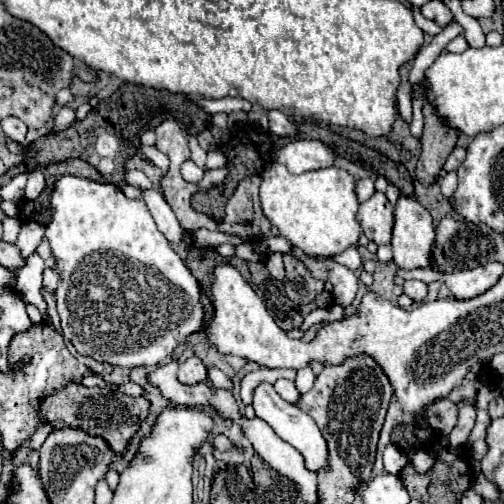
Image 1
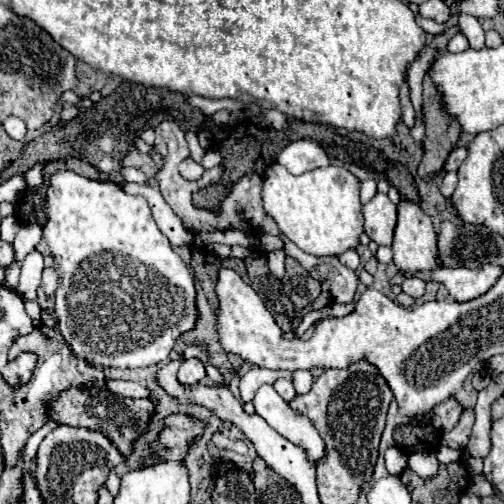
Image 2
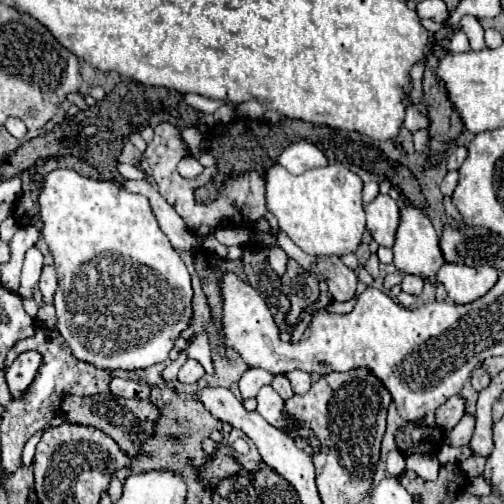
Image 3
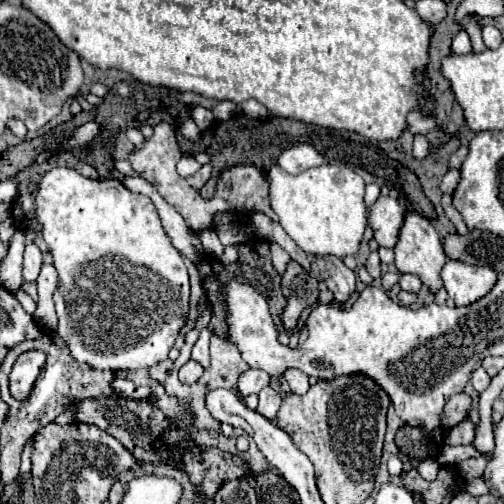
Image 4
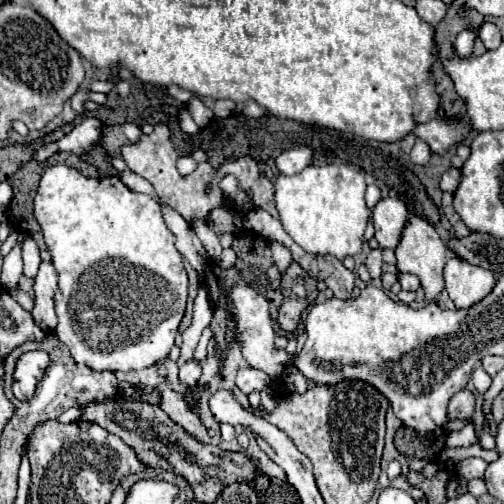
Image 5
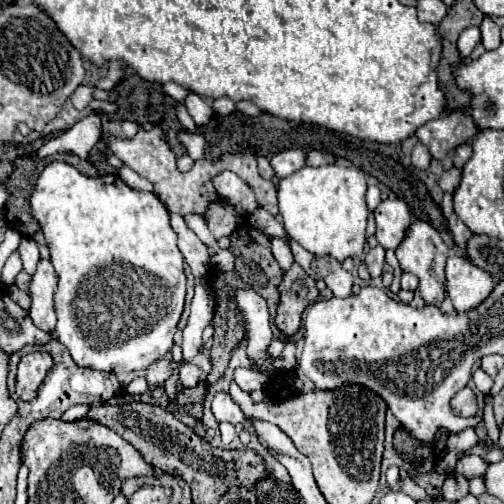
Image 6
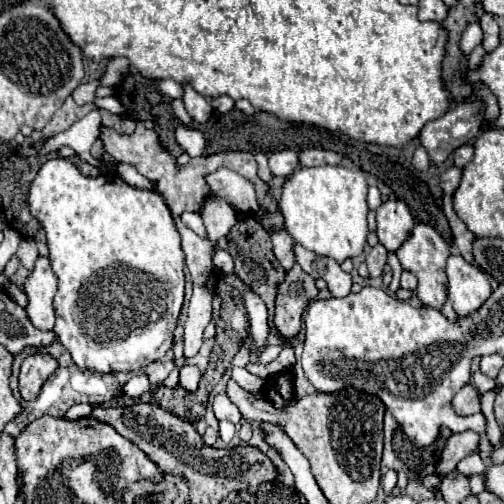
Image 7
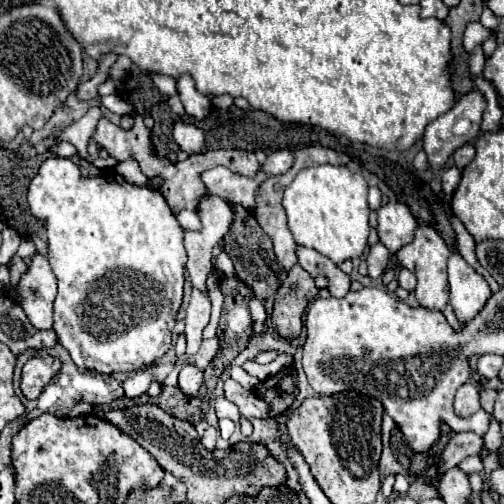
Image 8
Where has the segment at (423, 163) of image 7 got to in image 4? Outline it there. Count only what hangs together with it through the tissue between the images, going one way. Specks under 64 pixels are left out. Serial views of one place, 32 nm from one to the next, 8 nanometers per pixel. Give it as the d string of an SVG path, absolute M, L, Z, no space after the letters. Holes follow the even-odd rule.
M414 136L414 150L412 150L412 156L416 158L416 160L424 160L426 156L430 154L430 144L428 144L428 140L424 140L424 136Z

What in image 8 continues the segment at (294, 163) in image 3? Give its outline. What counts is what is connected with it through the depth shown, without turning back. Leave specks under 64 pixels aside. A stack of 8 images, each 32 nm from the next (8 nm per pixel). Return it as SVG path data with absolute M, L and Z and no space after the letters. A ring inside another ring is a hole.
M278 150L278 152L272 152L266 162L260 166L262 172L266 172L268 176L276 176L276 174L284 174L290 170L292 166L292 154L288 150Z

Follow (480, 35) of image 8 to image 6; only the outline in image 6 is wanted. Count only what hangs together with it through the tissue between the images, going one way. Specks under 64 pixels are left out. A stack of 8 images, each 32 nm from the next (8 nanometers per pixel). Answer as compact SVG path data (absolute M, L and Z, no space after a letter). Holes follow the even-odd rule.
M470 26L470 28L466 28L462 34L460 34L460 38L458 38L458 50L460 50L460 54L466 58L466 56L470 56L470 52L474 50L474 46L480 42L480 28L478 26Z

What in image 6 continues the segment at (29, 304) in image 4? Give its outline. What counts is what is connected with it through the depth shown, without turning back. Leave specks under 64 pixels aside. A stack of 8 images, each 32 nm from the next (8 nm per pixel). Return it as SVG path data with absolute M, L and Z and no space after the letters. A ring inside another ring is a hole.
M12 284L12 286L8 286L8 294L10 294L10 296L12 296L12 300L14 300L14 302L18 302L24 310L28 310L30 296L28 296L24 290L20 290L18 286L14 286L14 284Z

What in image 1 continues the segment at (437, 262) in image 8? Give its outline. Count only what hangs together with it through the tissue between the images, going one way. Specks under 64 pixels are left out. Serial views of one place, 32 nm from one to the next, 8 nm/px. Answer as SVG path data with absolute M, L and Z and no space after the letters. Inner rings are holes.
M400 196L396 202L396 222L392 232L394 262L398 268L430 268L434 248L432 216L420 206L416 198Z

